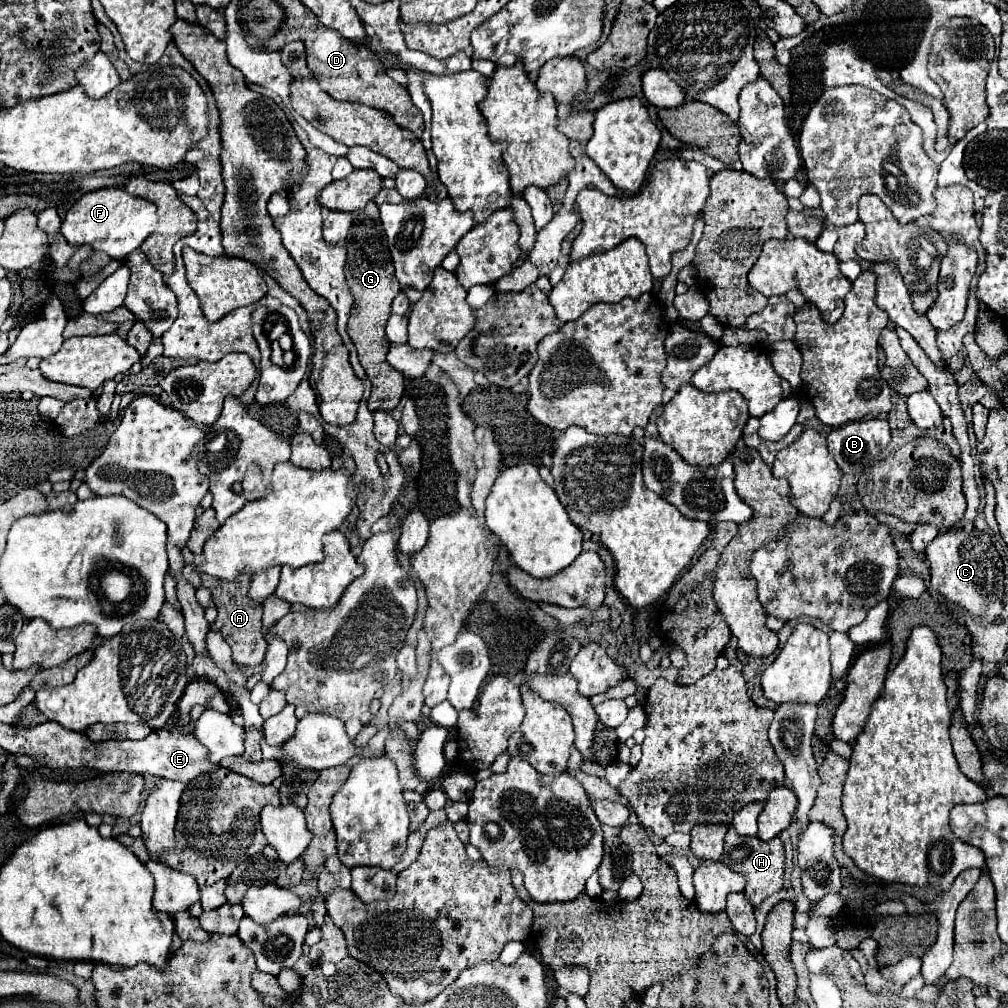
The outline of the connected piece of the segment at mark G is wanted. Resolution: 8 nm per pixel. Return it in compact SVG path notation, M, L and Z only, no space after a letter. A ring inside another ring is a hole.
M369 202L363 210L353 212L353 226L347 234L347 264L345 264L345 278L349 284L349 290L355 298L351 318L347 324L347 334L351 336L359 362L367 372L367 378L371 380L371 396L367 400L367 406L371 412L383 410L391 412L405 390L405 376L395 370L387 362L387 350L391 342L385 336L385 322L391 314L391 302L399 294L399 282L395 278L395 268L389 258L387 248L387 236L379 220L379 208L375 202Z

